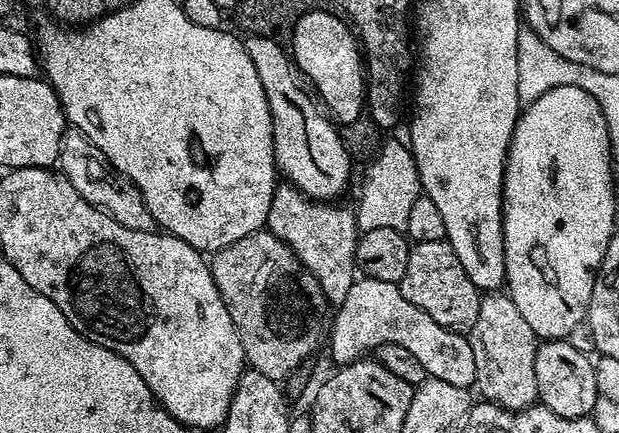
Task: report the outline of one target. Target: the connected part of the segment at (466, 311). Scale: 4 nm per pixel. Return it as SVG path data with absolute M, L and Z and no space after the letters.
M440 240L414 243L400 286L402 296L416 305L416 309L428 313L436 325L459 333L469 333L476 325L476 313L480 313L480 292L468 281L468 275L449 243Z

